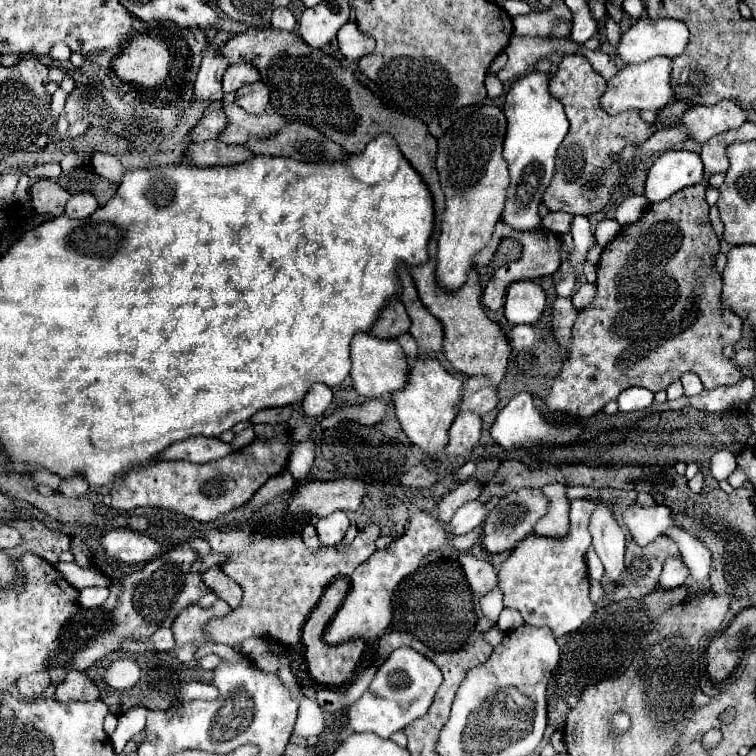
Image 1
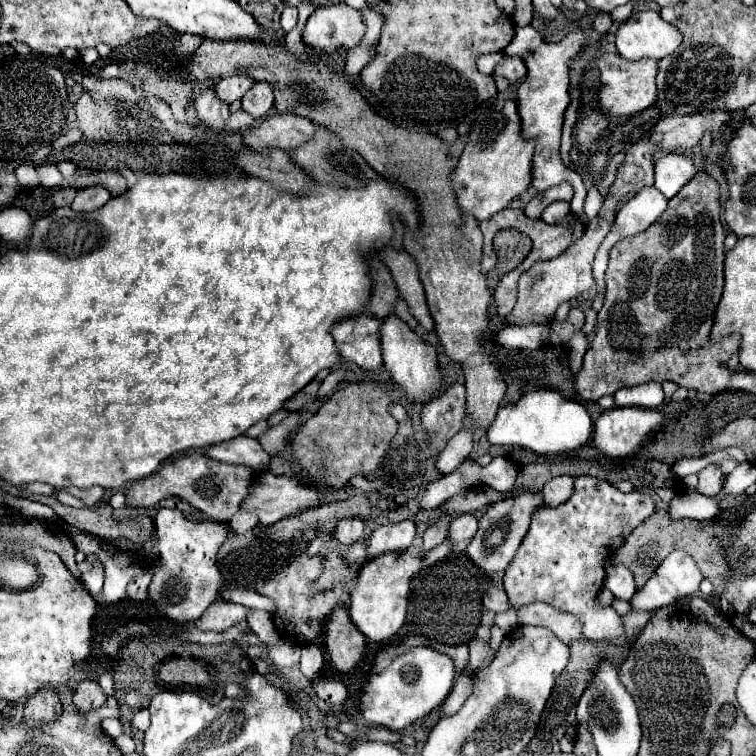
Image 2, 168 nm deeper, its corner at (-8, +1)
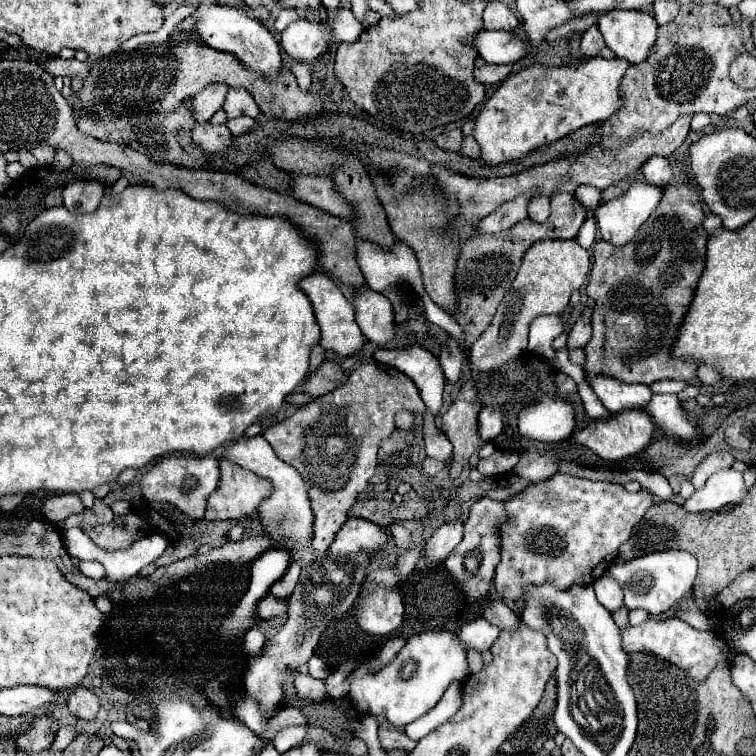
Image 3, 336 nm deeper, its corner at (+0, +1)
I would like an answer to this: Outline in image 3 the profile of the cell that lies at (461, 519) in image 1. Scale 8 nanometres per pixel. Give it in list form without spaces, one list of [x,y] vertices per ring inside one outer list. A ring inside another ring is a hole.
[[[450,519],[442,523],[426,541],[426,549],[424,549],[426,561],[430,563],[446,561],[446,557],[462,541],[462,535],[464,535],[464,523],[460,519]]]

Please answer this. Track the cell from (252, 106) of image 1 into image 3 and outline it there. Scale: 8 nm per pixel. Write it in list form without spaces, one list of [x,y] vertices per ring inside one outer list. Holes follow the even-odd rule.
[[[230,89],[228,97],[224,101],[224,111],[226,111],[228,119],[240,117],[240,115],[258,117],[258,113],[260,113],[256,101],[252,99],[250,91],[246,91],[246,89]]]

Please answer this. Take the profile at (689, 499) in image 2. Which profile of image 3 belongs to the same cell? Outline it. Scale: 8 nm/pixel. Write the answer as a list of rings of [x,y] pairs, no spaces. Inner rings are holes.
[[[722,469],[714,473],[706,485],[690,499],[682,503],[684,511],[688,513],[700,513],[700,511],[718,511],[724,505],[738,505],[746,497],[746,485],[742,479],[742,473],[734,469]]]

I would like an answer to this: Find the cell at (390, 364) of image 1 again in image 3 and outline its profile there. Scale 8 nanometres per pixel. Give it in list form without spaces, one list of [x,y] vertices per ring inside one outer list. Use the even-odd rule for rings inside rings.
[[[314,273],[314,275],[306,277],[306,279],[302,279],[300,287],[310,297],[310,301],[314,305],[316,321],[318,321],[318,325],[322,329],[322,341],[320,341],[320,345],[326,351],[334,351],[340,357],[352,357],[352,355],[362,353],[362,349],[366,345],[366,339],[364,339],[360,327],[356,323],[356,311],[354,311],[354,307],[346,301],[346,297],[338,289],[338,285],[330,277],[326,277],[324,273]]]

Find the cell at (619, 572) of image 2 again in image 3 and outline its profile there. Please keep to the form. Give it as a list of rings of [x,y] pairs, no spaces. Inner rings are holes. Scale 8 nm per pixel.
[[[608,575],[600,577],[600,579],[594,583],[594,591],[596,591],[598,601],[600,601],[608,611],[616,611],[618,607],[622,607],[624,593],[622,593],[622,587],[618,585],[616,579],[612,579],[612,577],[608,577]]]

